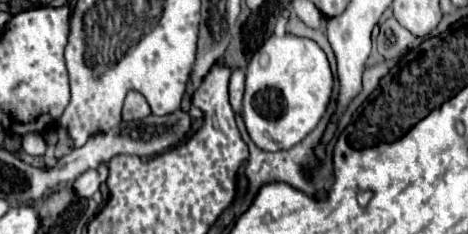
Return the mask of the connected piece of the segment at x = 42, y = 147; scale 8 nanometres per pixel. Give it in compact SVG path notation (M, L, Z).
M26 133L22 137L22 149L30 155L44 155L46 151L46 141L40 133Z

